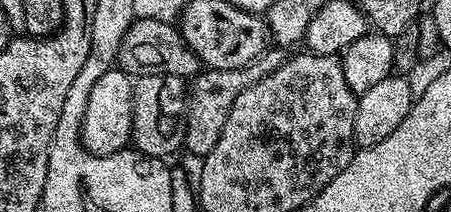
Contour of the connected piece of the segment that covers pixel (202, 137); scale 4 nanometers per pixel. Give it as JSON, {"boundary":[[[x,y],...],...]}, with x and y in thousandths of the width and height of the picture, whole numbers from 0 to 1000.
{"boundary":[[[592,226],[583,255],[568,264],[568,283],[559,283],[554,311],[494,330],[457,321],[419,373],[408,443],[408,608],[399,632],[399,651],[412,665],[415,717],[437,736],[470,717],[470,698],[479,698],[479,660],[488,660],[488,623],[497,623],[497,566],[506,566],[506,528],[514,528],[514,491],[523,491],[523,453],[532,453],[541,415],[559,415],[559,396],[585,377],[585,358],[612,340],[612,321],[634,297],[636,269],[632,231]]]}

